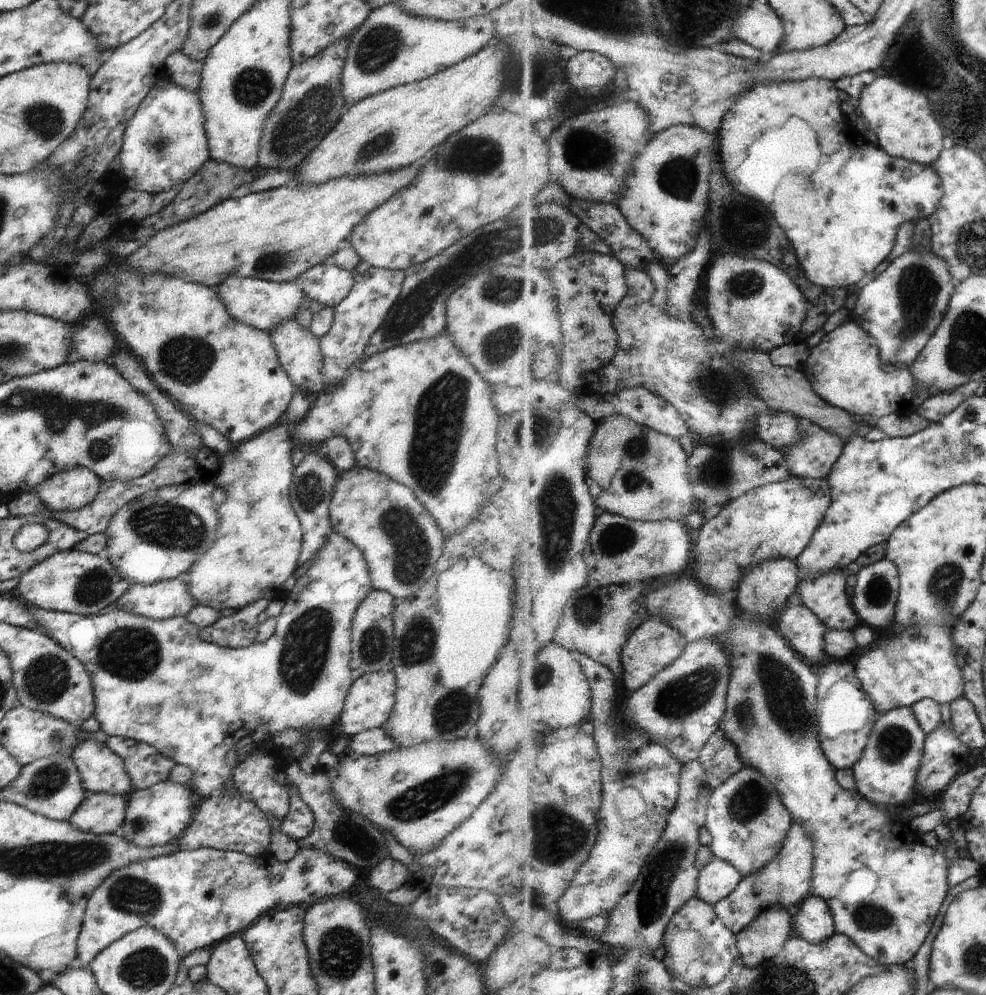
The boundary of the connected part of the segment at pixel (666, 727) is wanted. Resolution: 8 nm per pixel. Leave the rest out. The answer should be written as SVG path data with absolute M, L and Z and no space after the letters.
M700 640L689 643L684 654L668 668L665 668L650 683L643 686L628 698L628 712L633 712L634 720L645 731L651 733L654 742L662 743L672 749L673 754L684 764L700 758L706 742L721 729L722 721L728 712L728 699L731 677L733 676L733 656L724 650L717 640Z

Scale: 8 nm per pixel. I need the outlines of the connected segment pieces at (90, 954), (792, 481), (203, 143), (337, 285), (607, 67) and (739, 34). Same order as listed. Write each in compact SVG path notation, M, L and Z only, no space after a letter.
M201 848L196 850L176 851L171 855L165 857L158 857L155 859L147 860L145 863L134 863L126 868L115 870L108 878L104 879L104 882L93 892L93 895L89 898L81 926L81 931L76 940L76 956L84 962L84 964L90 964L99 952L102 952L105 948L108 948L113 942L120 940L124 935L129 932L135 931L140 927L152 927L154 930L161 932L166 938L169 938L176 950L180 953L180 956L184 958L195 950L206 948L206 946L212 946L219 943L221 940L227 939L232 935L241 934L246 930L251 923L259 919L262 915L272 912L273 910L286 908L291 905L299 904L314 904L319 903L322 900L327 900L332 896L338 896L342 892L348 892L352 888L352 884L358 880L358 876L354 874L352 866L335 856L326 854L318 849L304 849L300 848L299 853L286 862L276 860L276 858L263 852L260 857L249 857L247 854L239 853L236 851L219 851L212 848Z
M792 474L787 481L764 485L746 493L739 499L724 507L717 516L702 526L698 546L696 546L696 562L698 562L698 578L714 591L719 592L732 605L738 599L738 592L743 580L752 569L772 559L791 558L796 560L810 546L816 531L827 518L827 512L833 503L833 486L829 479L810 480Z
M170 80L154 86L128 121L118 154L123 188L158 195L190 180L208 159L208 139L199 94Z
M324 262L309 268L294 281L306 297L334 308L350 292L353 275L339 266Z
M577 52L569 58L569 78L575 88L604 88L616 78L616 63L603 54Z
M770 2L753 4L735 22L733 37L753 44L764 52L776 52L781 48L786 27L783 17Z

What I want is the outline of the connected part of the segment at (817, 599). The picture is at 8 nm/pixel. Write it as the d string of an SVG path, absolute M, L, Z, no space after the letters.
M844 570L822 575L818 579L802 578L798 592L801 598L831 629L854 631L862 618L848 598L848 576Z

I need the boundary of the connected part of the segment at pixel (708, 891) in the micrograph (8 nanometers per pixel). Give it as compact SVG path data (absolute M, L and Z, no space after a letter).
M716 857L701 870L698 897L717 905L727 899L744 880L743 872L731 862Z

